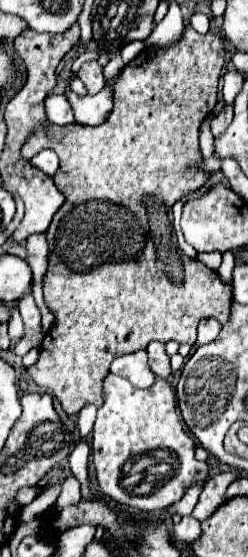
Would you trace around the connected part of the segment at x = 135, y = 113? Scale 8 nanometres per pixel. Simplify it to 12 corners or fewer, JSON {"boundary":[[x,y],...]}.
{"boundary":[[186,25],[98,127],[50,123],[54,325],[26,373],[64,413],[116,357],[196,343],[232,287],[172,205],[224,43]]}

